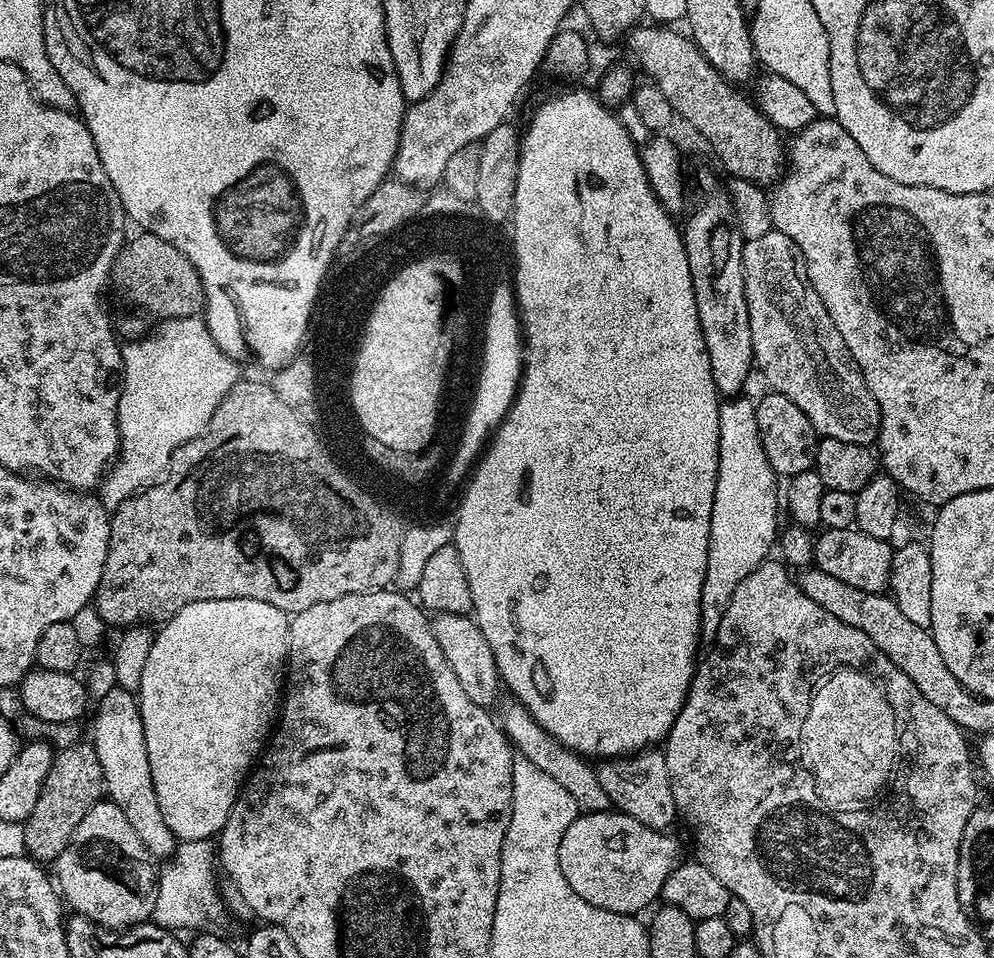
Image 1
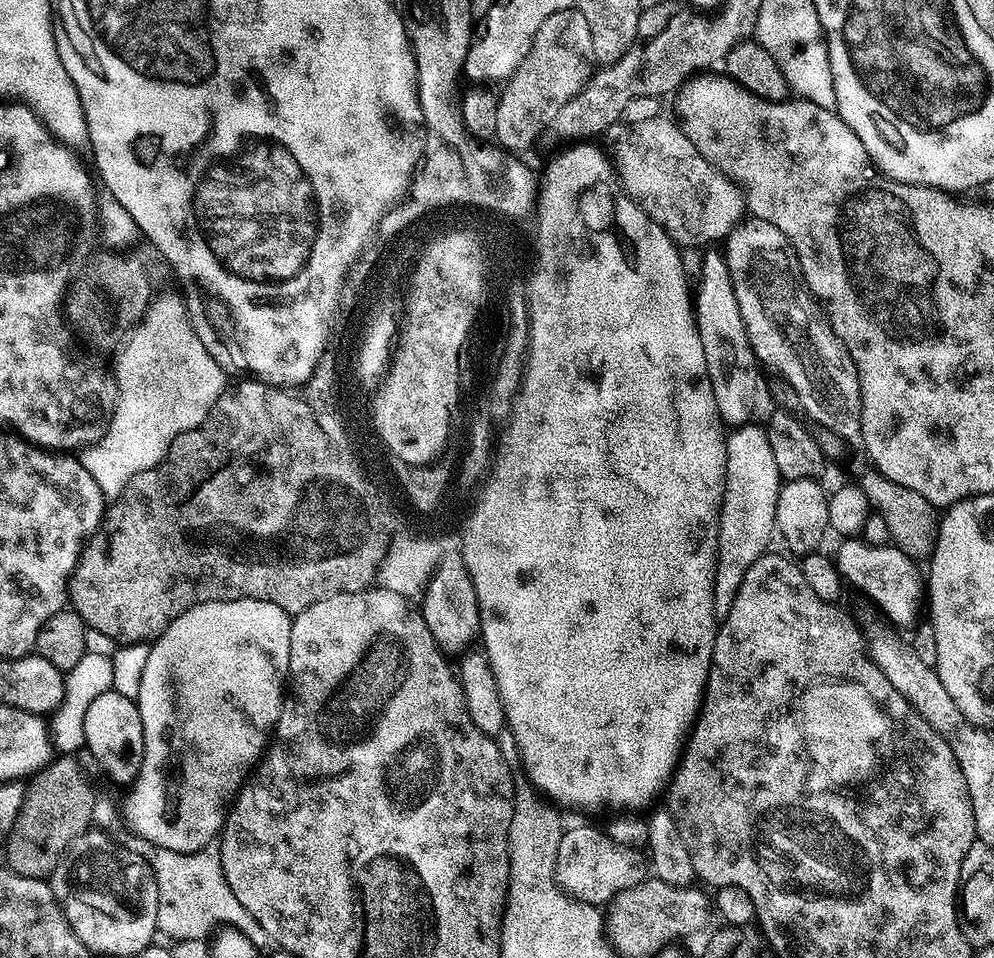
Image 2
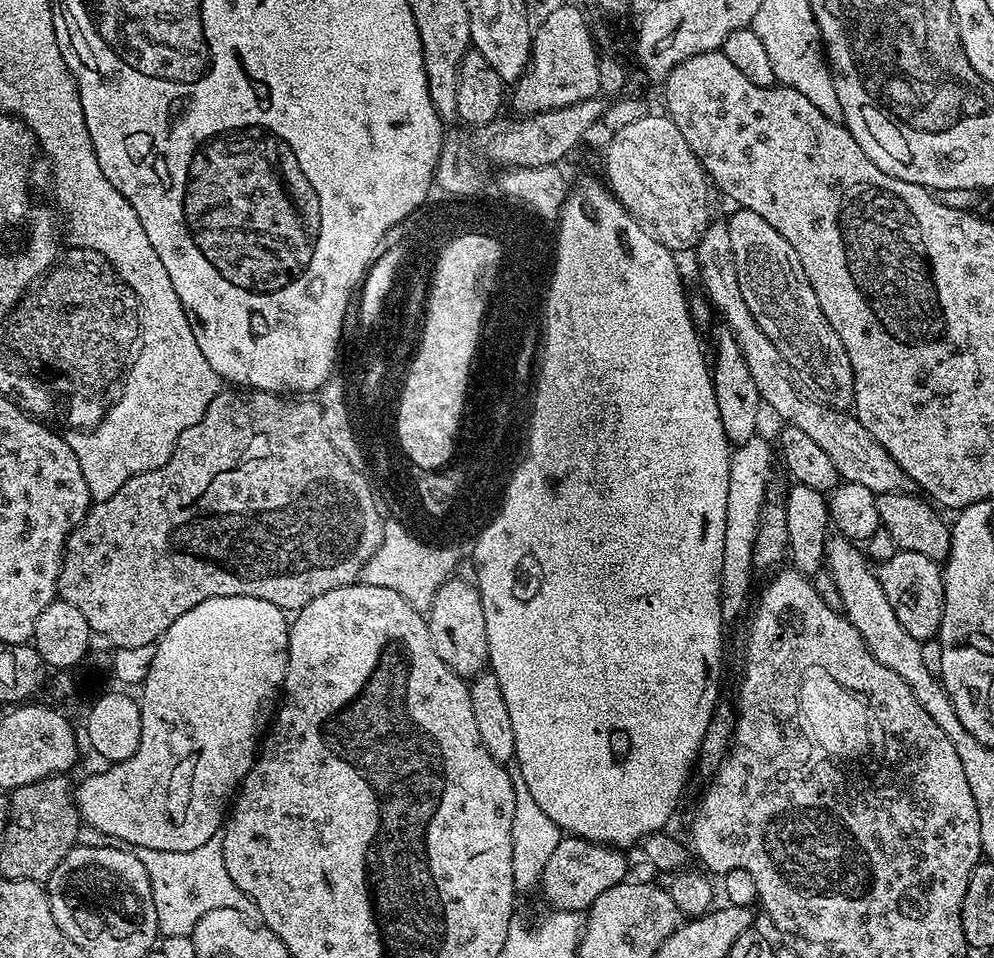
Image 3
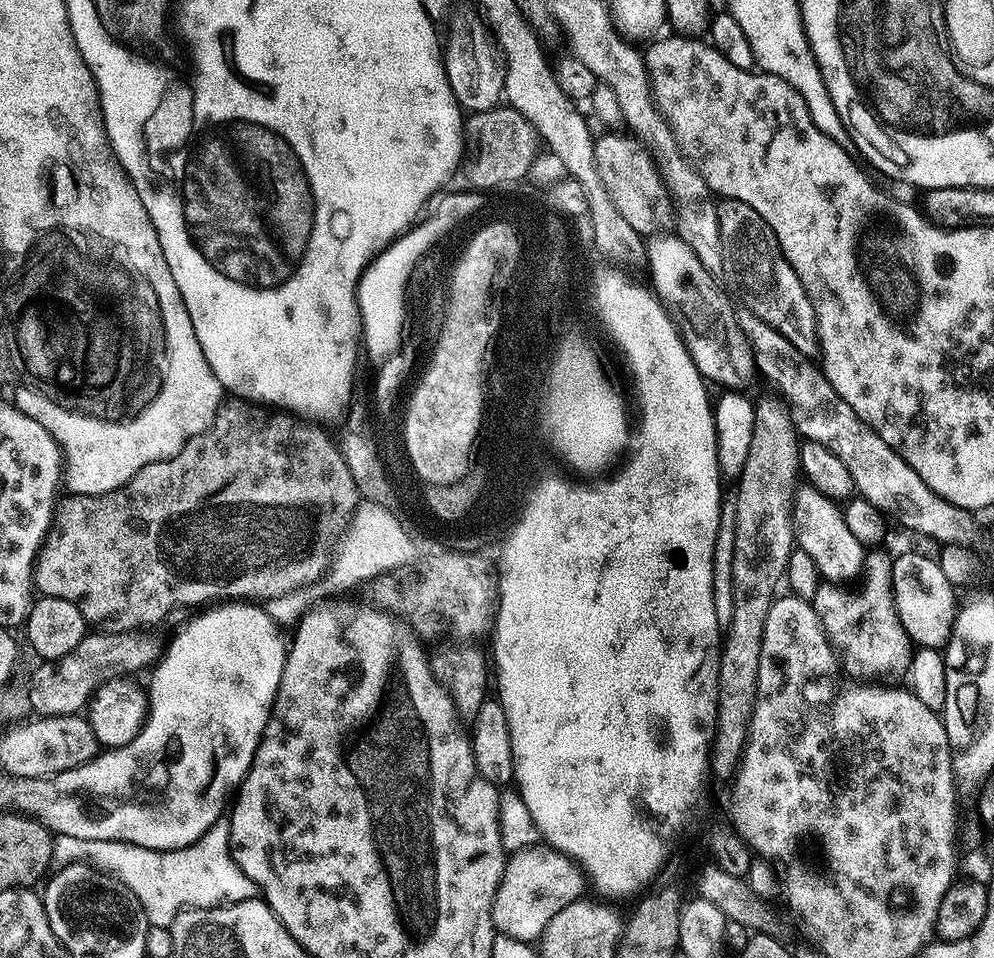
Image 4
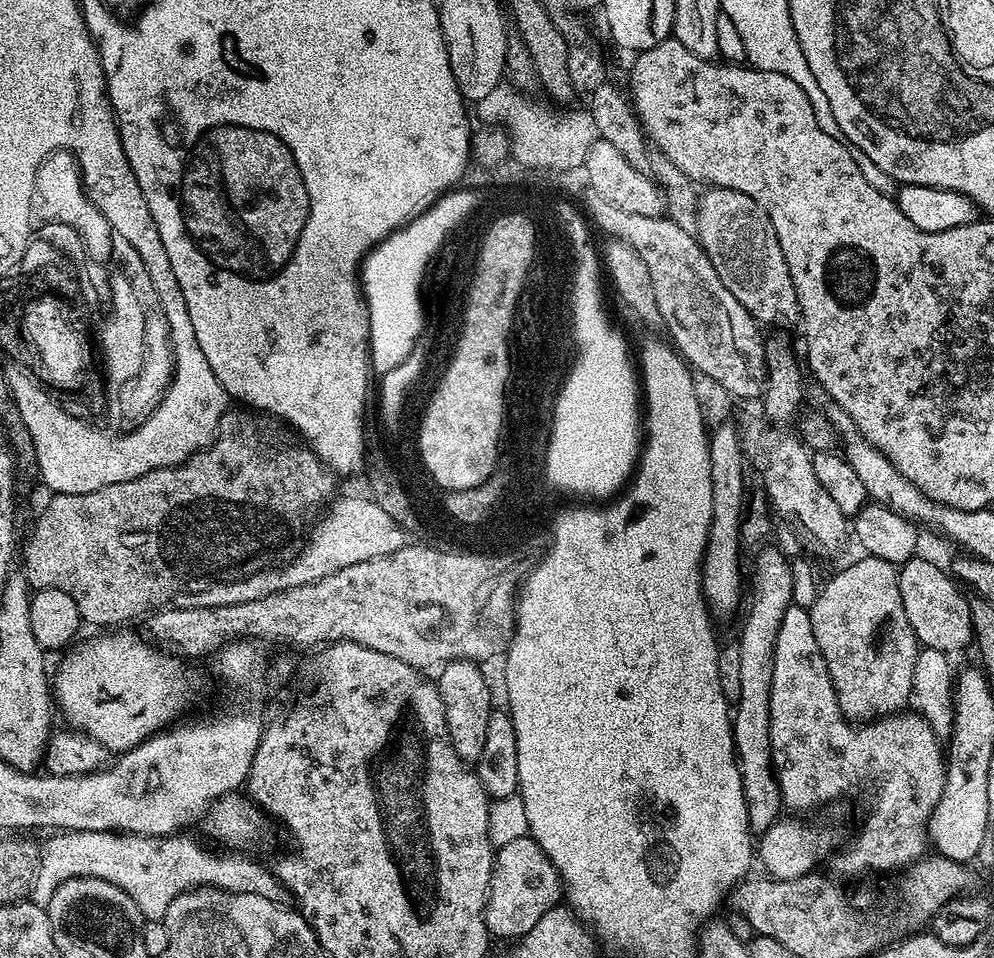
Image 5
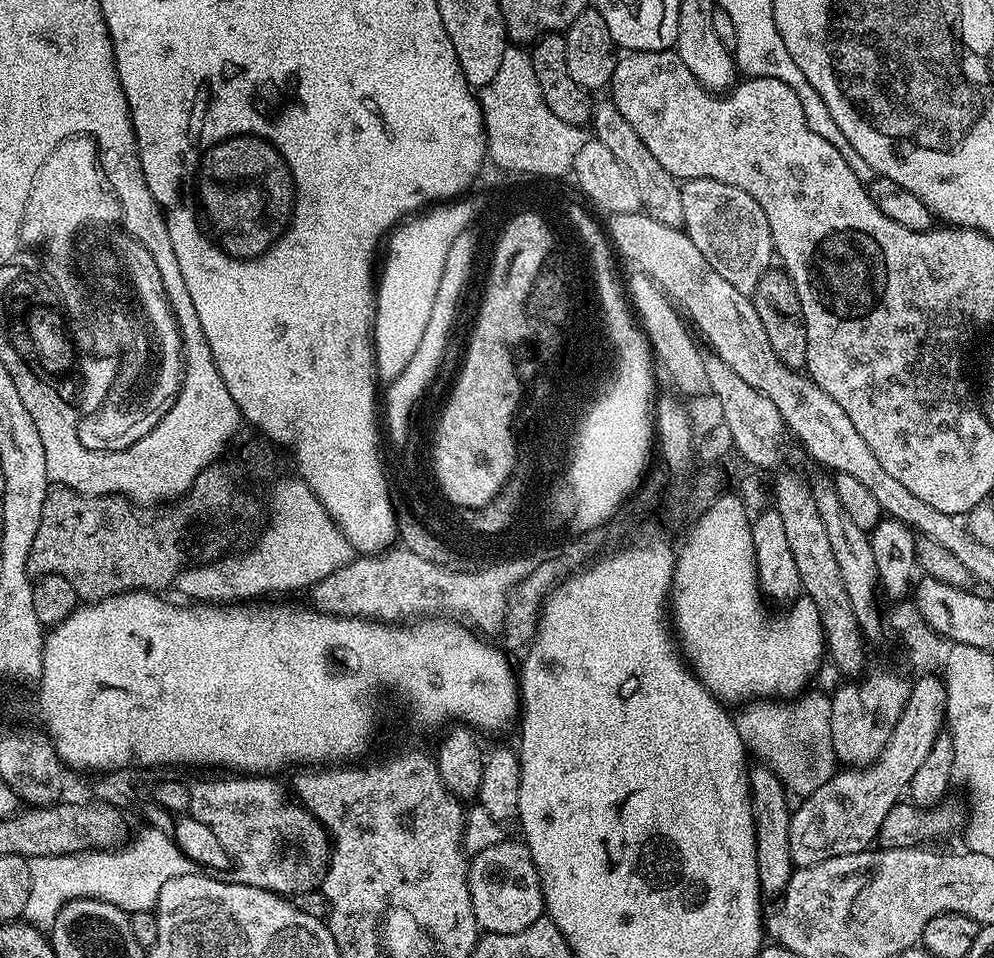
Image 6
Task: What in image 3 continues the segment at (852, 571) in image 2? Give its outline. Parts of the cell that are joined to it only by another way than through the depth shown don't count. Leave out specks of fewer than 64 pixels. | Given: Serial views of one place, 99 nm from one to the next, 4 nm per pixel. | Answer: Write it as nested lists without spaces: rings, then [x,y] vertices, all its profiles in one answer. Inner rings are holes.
[[[896,551],[875,569],[882,590],[898,614],[898,622],[902,622],[902,630],[910,634],[910,638],[928,641],[939,633],[944,609],[944,574],[941,565],[935,560],[926,558],[926,554],[917,552]]]

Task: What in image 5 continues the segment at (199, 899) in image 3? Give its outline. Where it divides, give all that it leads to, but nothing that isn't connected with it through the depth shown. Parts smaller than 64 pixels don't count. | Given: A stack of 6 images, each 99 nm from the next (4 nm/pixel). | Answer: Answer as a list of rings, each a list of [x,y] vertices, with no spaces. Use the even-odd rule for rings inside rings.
[[[57,831],[48,841],[40,844],[40,865],[36,871],[36,881],[32,884],[31,899],[41,906],[47,906],[54,890],[62,886],[70,878],[93,876],[106,882],[114,882],[140,908],[141,916],[149,920],[163,920],[170,902],[178,898],[178,894],[188,892],[192,888],[221,888],[224,892],[241,892],[242,894],[258,894],[262,898],[280,902],[286,896],[286,889],[271,871],[268,872],[256,860],[251,860],[248,854],[229,854],[227,851],[211,852],[204,844],[184,836],[188,834],[173,834],[170,836],[133,836],[123,832],[69,832]]]

